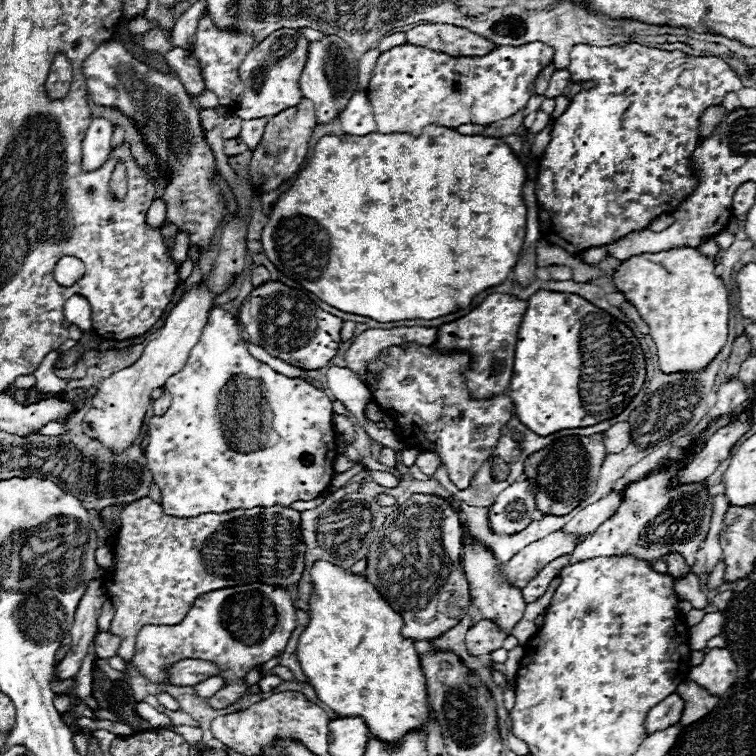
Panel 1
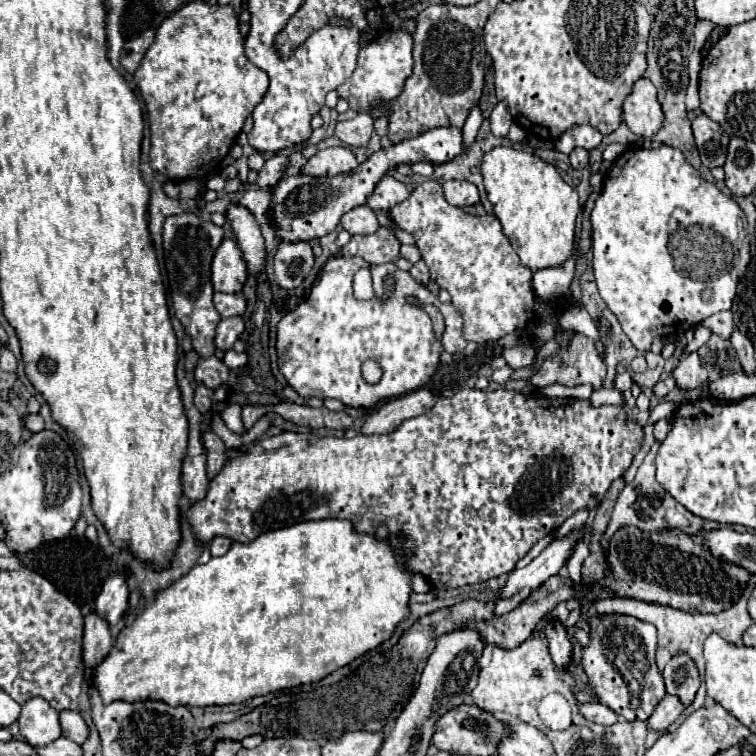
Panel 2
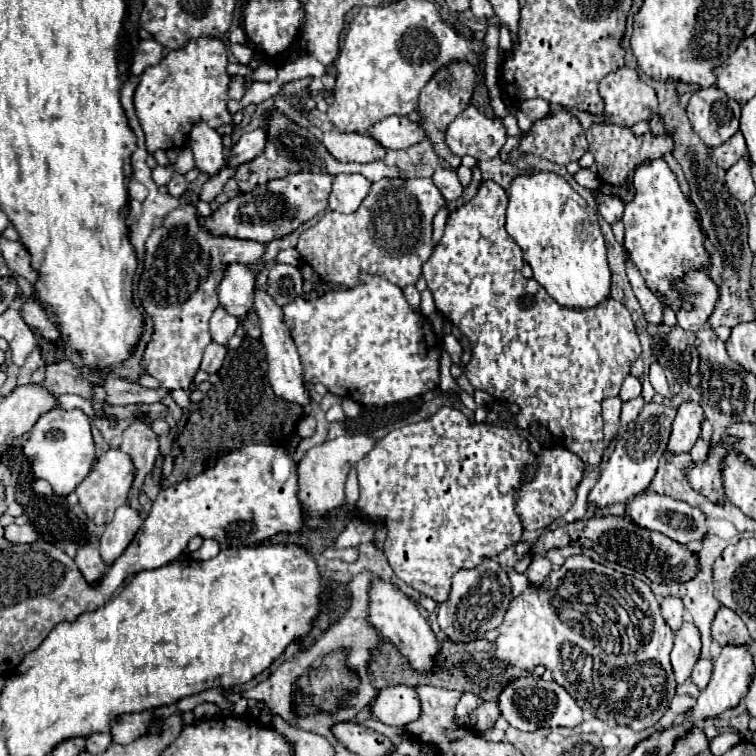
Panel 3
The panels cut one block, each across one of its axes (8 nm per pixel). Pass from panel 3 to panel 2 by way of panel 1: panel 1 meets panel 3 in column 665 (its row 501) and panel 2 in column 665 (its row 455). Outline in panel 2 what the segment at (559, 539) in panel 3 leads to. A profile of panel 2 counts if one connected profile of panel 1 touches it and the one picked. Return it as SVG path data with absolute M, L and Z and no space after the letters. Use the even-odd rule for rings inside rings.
M634 526L620 528L610 540L608 566L604 586L610 586L614 592L642 602L702 614L728 610L742 596L750 580L748 570L712 556L702 542L680 530L646 534Z

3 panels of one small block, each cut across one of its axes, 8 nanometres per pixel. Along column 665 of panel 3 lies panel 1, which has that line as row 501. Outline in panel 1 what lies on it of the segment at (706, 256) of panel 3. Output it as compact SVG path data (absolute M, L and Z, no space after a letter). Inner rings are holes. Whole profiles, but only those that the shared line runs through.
M210 310L208 312L208 324L204 326L204 332L196 346L190 350L190 356L184 364L184 368L168 382L164 382L164 388L172 394L172 404L162 416L152 416L148 422L148 446L146 446L146 462L148 468L152 470L154 482L162 492L162 510L170 516L180 516L180 518L192 518L208 512L230 512L230 510L250 510L250 508L268 508L268 506L288 506L298 500L314 500L318 498L330 484L334 476L334 460L338 456L338 446L336 446L336 430L332 428L332 400L318 388L314 388L310 382L302 378L290 378L284 376L276 370L272 370L268 364L252 358L242 344L242 334L236 316L232 316L226 310Z

